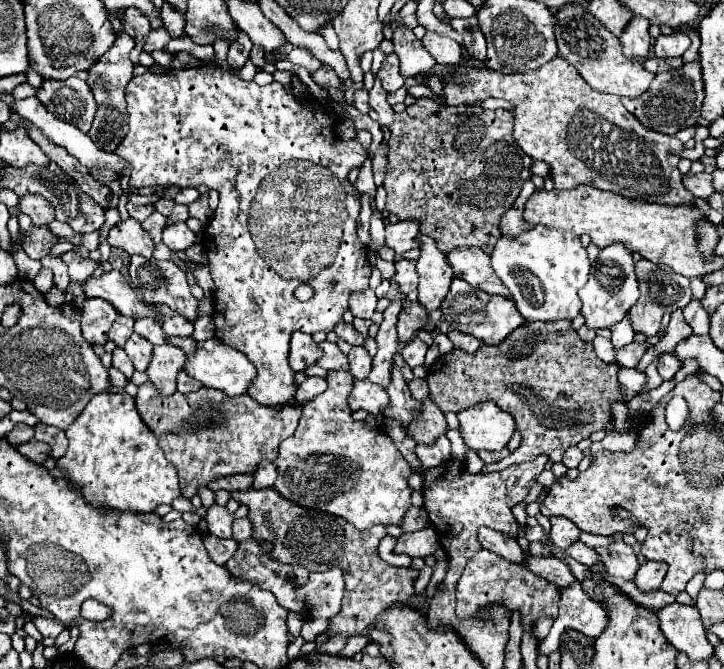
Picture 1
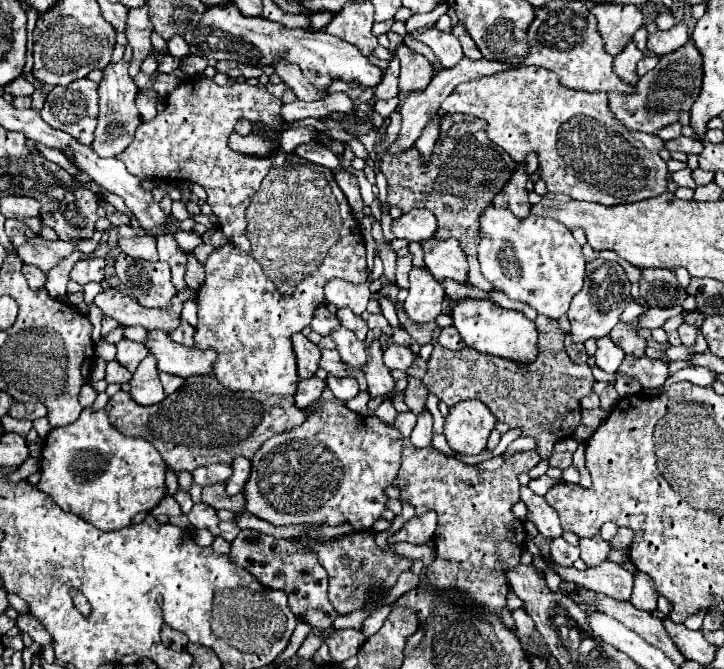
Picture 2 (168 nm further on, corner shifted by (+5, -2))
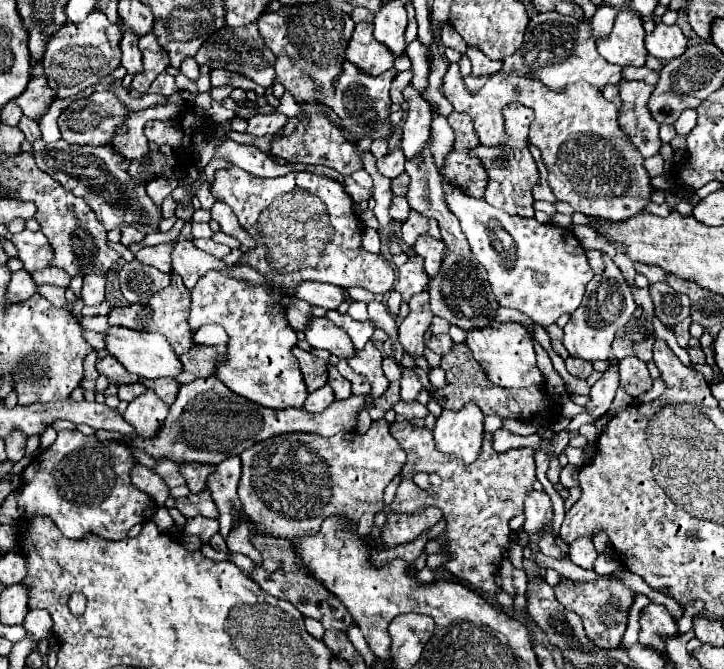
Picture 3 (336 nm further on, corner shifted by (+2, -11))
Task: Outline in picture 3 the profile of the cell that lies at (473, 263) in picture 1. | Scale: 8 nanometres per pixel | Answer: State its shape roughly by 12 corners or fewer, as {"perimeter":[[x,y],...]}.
{"perimeter":[[419,236],[415,252],[425,260],[425,272],[433,278],[439,274],[443,240]]}

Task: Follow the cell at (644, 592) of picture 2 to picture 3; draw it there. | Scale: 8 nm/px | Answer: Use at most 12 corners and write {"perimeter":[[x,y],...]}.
{"perimeter":[[661,604],[641,612],[639,642],[663,652],[659,636],[677,634],[673,616]]}

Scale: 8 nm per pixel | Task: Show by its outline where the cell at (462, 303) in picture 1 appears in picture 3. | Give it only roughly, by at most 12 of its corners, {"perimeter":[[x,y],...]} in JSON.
{"perimeter":[[473,328],[465,344],[503,388],[543,382],[529,330]]}

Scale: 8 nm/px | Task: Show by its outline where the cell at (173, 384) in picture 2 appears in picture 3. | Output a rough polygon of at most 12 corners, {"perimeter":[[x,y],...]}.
{"perimeter":[[173,378],[145,380],[157,396],[171,404],[179,392],[179,382]]}

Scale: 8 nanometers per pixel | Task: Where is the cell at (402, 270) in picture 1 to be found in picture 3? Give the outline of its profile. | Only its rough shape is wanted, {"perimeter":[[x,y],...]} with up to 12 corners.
{"perimeter":[[413,256],[397,270],[403,302],[427,288],[423,260]]}

